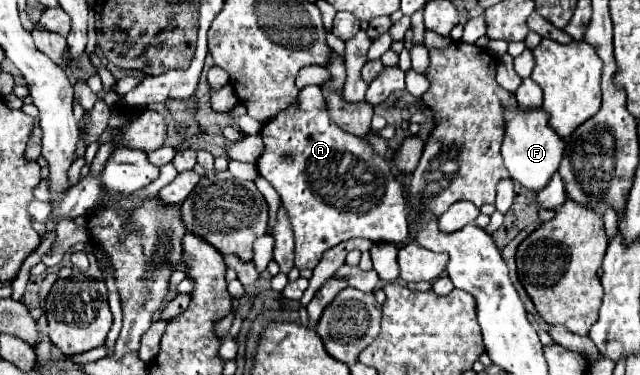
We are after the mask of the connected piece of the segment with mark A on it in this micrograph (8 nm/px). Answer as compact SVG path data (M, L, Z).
M320 86L302 88L298 102L294 102L288 110L280 112L276 118L266 122L266 126L262 128L262 140L264 140L264 152L258 158L256 168L258 174L276 188L276 192L282 198L284 210L288 210L288 218L294 232L298 270L302 268L314 270L326 250L350 238L366 238L378 244L378 242L402 242L408 236L404 194L400 180L392 174L390 162L386 162L380 156L360 156L360 152L356 156L354 136L342 132L330 120L328 104Z

